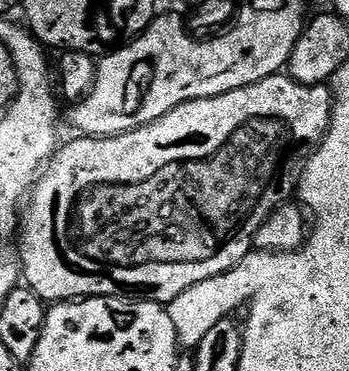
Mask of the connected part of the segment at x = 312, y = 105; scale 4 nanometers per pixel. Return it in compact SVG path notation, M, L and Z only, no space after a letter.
M277 75L267 77L258 83L250 83L250 87L238 87L238 91L226 91L226 95L218 95L217 97L207 97L206 99L194 99L182 103L178 107L174 107L166 115L162 115L162 119L158 119L153 125L143 125L129 133L123 133L117 137L85 137L77 136L77 141L68 141L59 146L52 155L52 160L44 166L39 177L36 178L36 184L32 186L32 192L26 198L26 204L22 209L22 216L18 222L18 242L20 241L20 249L18 248L18 260L22 270L22 281L27 288L34 291L34 295L38 295L45 303L59 303L61 301L74 301L86 297L130 297L141 301L157 301L160 305L167 306L169 301L178 299L178 295L182 295L182 291L186 291L190 287L194 287L198 283L202 283L206 279L214 279L218 275L222 275L226 271L230 271L237 265L247 253L253 252L252 240L254 235L258 235L258 227L262 227L262 223L266 223L266 219L278 207L289 204L293 200L294 194L300 187L300 176L304 173L304 166L308 164L312 154L320 148L320 144L324 142L324 136L328 133L328 128L332 122L332 90L327 84L322 85L299 85L297 81L293 81L287 75Z

